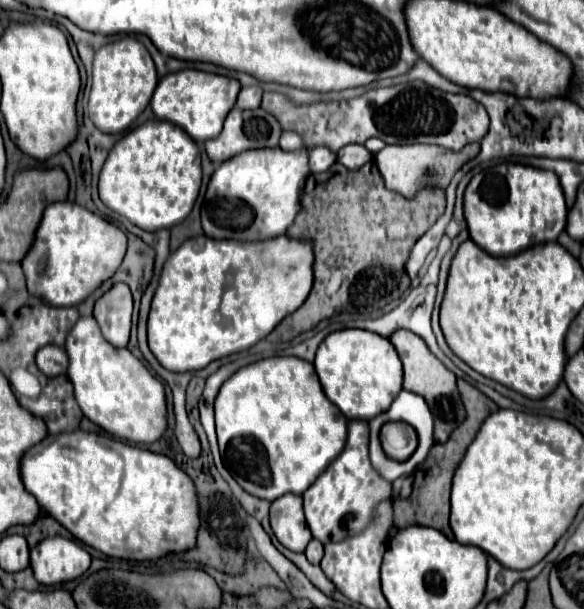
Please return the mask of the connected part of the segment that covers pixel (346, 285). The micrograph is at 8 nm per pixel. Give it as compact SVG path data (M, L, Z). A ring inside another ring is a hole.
M372 161L356 171L334 163L326 173L310 175L302 211L286 235L298 241L312 241L314 285L304 305L288 315L266 339L270 343L292 341L336 311L368 315L398 301L410 287L404 267L412 245L440 219L444 209L446 197L440 189L420 191L416 199L404 199L400 193L388 191Z

